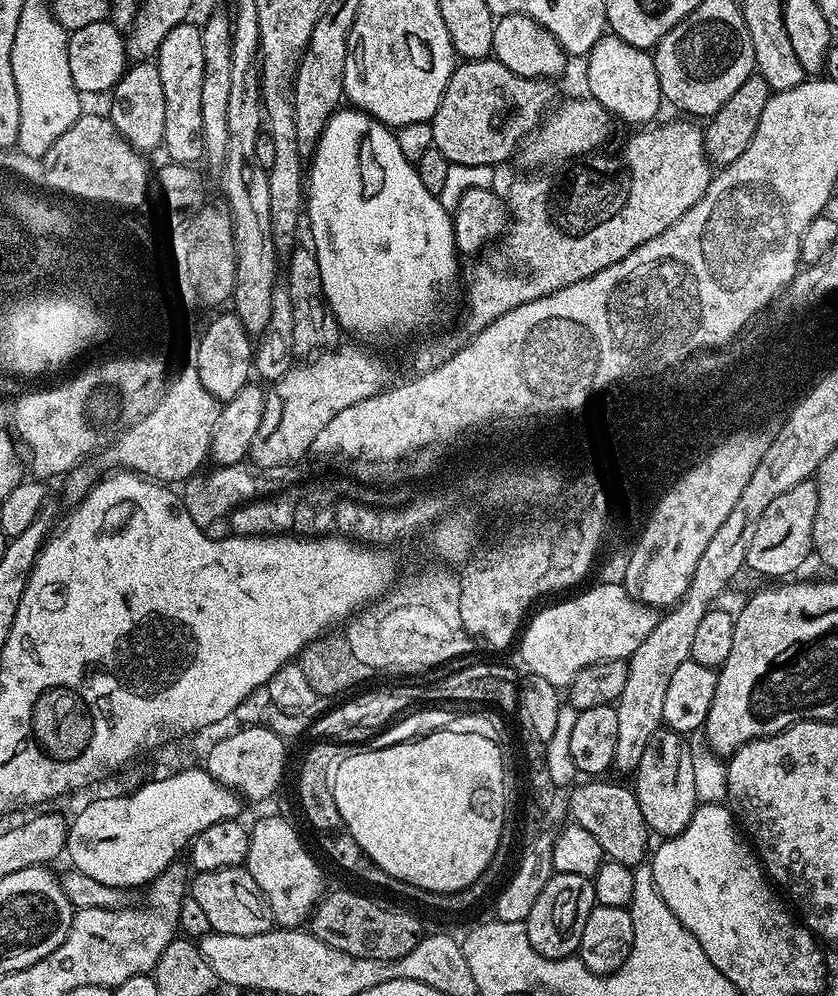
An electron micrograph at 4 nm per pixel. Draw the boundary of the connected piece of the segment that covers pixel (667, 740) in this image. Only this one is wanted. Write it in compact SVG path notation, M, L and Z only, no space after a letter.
M663 726L656 731L654 738L646 742L646 750L642 754L642 762L638 762L634 779L634 791L649 833L656 835L657 832L657 837L667 838L682 834L682 830L690 826L698 801L694 794L694 762L690 762L690 746L681 733Z

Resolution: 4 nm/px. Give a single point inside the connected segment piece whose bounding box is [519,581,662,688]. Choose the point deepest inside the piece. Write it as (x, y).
(604, 623)

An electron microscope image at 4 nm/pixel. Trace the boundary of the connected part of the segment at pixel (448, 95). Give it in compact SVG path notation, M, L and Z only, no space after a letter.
M495 58L457 63L450 74L450 82L442 94L442 102L438 102L438 110L430 121L432 146L447 158L449 164L500 166L503 160L510 159L515 152L517 155L518 149L540 127L541 120L553 107L558 92L556 88L552 89L552 84L553 81L548 78L535 80L522 74L514 74L514 70L506 70L506 66L502 66L502 62L498 62Z

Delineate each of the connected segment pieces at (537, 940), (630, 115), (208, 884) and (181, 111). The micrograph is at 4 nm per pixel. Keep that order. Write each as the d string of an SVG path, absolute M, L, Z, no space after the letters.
M556 872L546 882L546 886L542 886L542 894L538 894L538 902L534 902L534 907L530 909L526 921L530 946L534 946L538 954L551 960L561 960L573 955L580 947L586 918L590 918L590 910L596 905L594 886L589 877Z
M605 34L588 51L587 60L591 99L597 100L619 121L622 119L628 124L636 124L632 126L644 126L657 119L655 116L660 112L662 97L651 51L630 46L630 42L622 42L622 38Z
M247 867L196 872L190 880L190 899L202 906L214 932L249 936L270 932L274 927L270 902L258 890L258 882L250 878Z
M185 22L174 26L162 38L160 49L156 51L154 63L162 78L162 94L166 94L166 130L163 151L168 151L167 159L173 164L195 165L203 161L204 139L202 138L202 34L197 25Z

